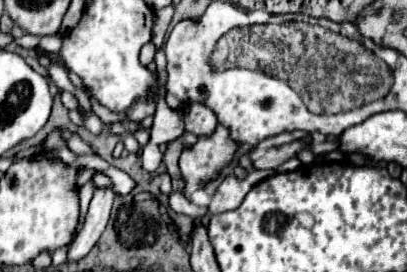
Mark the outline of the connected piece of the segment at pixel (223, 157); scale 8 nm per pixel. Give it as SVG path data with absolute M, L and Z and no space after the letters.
M217 125L211 137L199 137L197 143L181 153L179 169L185 177L185 197L199 189L205 181L213 179L217 171L233 159L233 153L239 149L235 141L229 139L229 131Z

